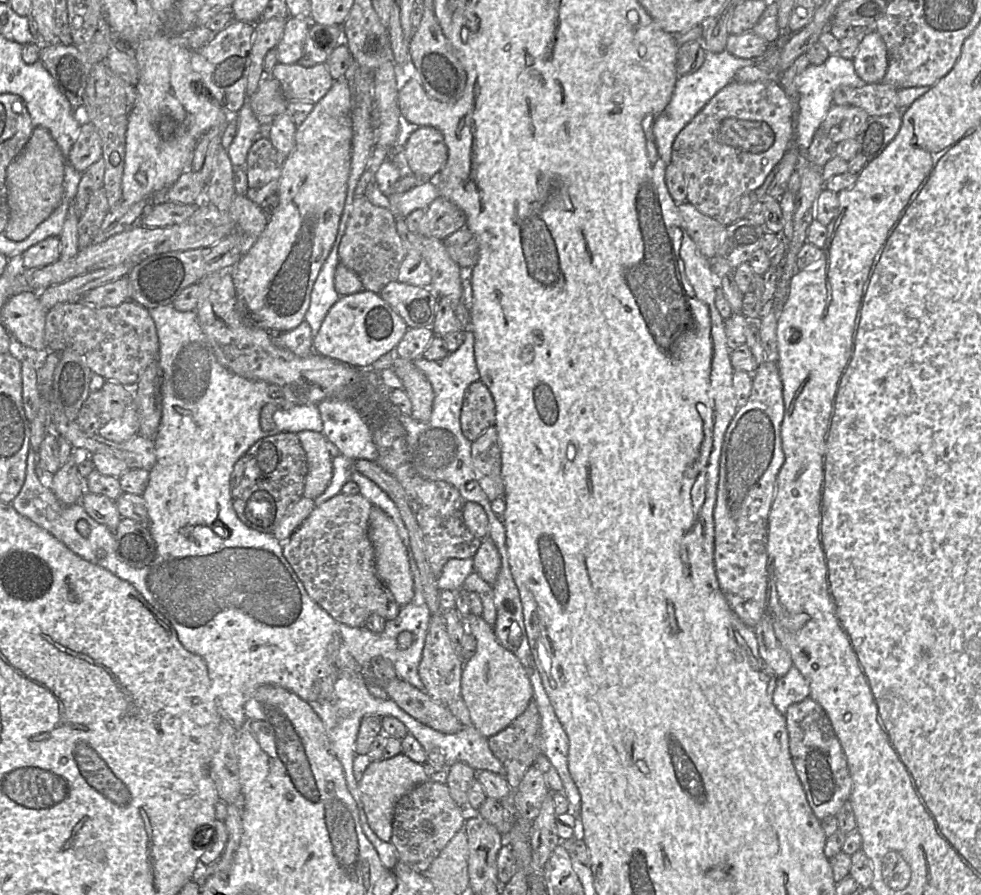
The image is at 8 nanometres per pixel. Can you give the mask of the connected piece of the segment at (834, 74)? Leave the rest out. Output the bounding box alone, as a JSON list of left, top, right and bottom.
[794,55,866,155]

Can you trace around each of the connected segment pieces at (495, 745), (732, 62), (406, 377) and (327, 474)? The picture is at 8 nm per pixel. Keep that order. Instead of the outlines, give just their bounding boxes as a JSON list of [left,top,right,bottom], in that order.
[[488,698,542,790],[653,50,757,166],[392,357,434,422],[297,430,332,499]]

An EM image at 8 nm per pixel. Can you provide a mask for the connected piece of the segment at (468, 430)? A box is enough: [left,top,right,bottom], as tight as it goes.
[460,380,495,442]

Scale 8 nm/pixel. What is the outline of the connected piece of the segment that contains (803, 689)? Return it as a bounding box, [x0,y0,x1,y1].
[773,666,809,716]

